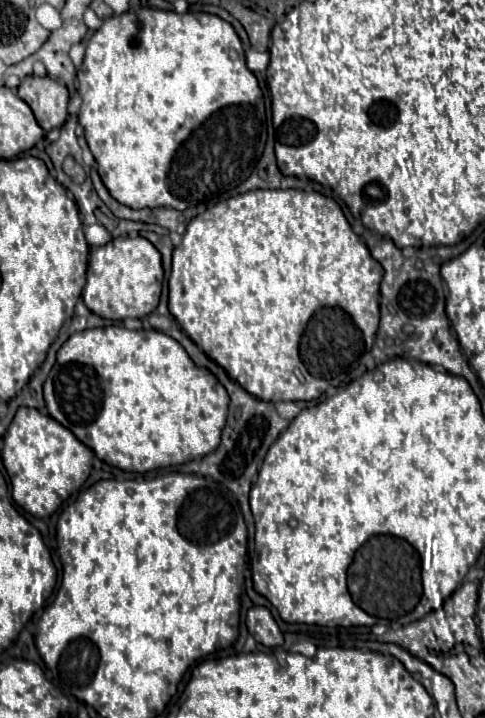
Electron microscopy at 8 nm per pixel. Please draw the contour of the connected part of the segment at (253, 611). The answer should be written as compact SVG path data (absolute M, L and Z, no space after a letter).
M251 607L247 613L247 629L253 635L253 639L265 647L281 647L284 636L275 619L271 617L269 609L265 607Z

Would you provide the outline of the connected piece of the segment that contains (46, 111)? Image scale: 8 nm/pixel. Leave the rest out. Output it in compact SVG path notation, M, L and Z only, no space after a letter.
M29 75L21 81L17 95L31 107L39 127L45 133L65 125L69 93L63 83L49 77Z

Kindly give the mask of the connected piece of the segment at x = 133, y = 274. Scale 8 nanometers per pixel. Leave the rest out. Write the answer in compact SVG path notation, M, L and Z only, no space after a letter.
M143 237L113 239L103 247L93 247L89 255L87 283L83 289L85 305L99 317L111 321L141 319L155 311L161 297L163 267L159 251Z

